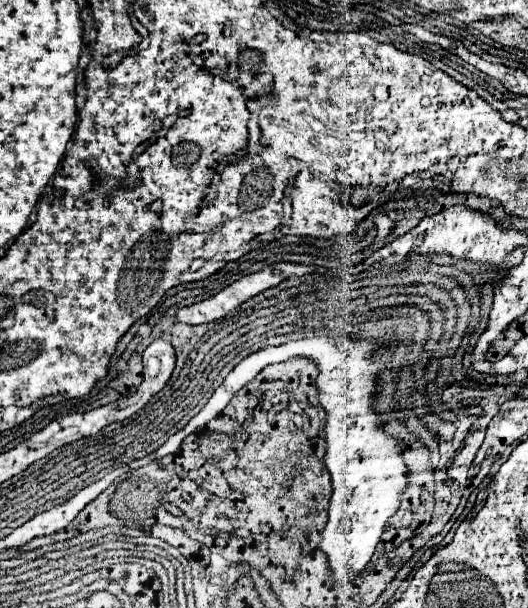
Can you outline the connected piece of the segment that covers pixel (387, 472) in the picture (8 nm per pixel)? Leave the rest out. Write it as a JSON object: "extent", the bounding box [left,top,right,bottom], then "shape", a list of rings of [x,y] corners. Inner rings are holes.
{"extent":[141,335,409,583],"shape":[[[321,335],[321,337],[295,339],[279,347],[269,345],[247,355],[239,365],[231,369],[223,385],[215,389],[205,407],[181,431],[171,435],[161,447],[157,447],[153,453],[141,459],[141,465],[147,465],[153,459],[175,453],[189,433],[197,431],[197,427],[217,417],[227,407],[231,397],[243,385],[253,381],[255,375],[267,365],[281,363],[297,355],[311,357],[321,371],[317,377],[317,387],[319,387],[319,401],[323,409],[327,409],[325,465],[329,469],[333,483],[333,495],[329,501],[329,521],[323,531],[321,549],[329,557],[329,567],[337,583],[353,581],[361,573],[361,569],[369,563],[377,543],[381,541],[387,521],[397,513],[401,505],[401,495],[407,491],[409,485],[407,465],[405,461],[401,461],[401,445],[397,445],[397,437],[385,437],[385,433],[381,433],[381,425],[377,425],[377,413],[369,409],[369,401],[373,401],[373,373],[377,373],[377,361],[369,361],[369,357],[365,357],[365,349],[349,349],[349,353],[345,353],[345,349],[337,349],[337,345],[345,345],[349,337],[353,335],[345,337]]]}

